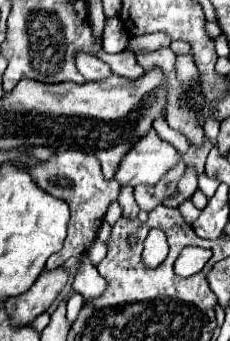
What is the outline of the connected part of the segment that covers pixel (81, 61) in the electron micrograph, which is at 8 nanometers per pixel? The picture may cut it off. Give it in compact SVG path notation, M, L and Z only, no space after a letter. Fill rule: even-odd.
M77 55L77 67L85 81L101 81L111 75L109 65L93 55Z

